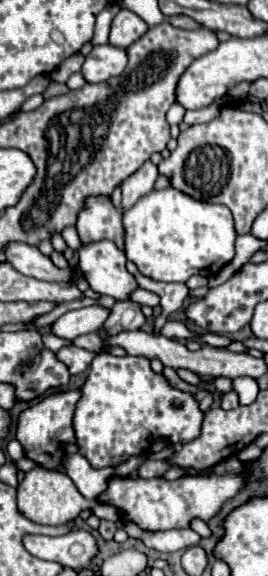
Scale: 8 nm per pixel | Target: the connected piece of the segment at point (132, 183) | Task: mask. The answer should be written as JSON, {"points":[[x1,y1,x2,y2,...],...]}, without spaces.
{"points":[[150,160,144,162,144,166,136,170,136,174,128,176,122,184,122,208,128,210,136,204,138,198,150,194,154,190,156,178,158,178,158,168]]}

